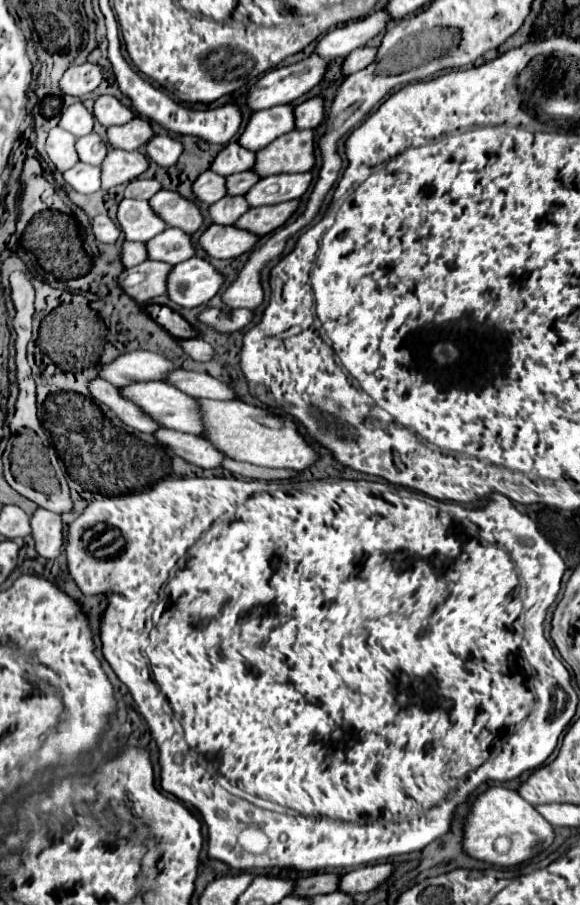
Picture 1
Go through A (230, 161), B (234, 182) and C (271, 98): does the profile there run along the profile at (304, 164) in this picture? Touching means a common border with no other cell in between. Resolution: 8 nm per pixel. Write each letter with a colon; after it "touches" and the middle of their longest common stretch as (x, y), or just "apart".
A: touches (254, 160)
B: touches (255, 173)
C: apart

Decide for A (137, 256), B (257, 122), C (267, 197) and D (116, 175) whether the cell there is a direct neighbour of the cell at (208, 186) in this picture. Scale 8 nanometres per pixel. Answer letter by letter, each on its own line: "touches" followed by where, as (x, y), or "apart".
A: apart
B: apart
C: apart
D: apart

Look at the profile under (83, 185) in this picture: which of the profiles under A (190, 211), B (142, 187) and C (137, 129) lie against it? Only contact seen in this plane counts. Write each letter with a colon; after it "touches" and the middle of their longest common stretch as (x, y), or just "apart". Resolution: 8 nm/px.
A: apart
B: apart
C: apart

